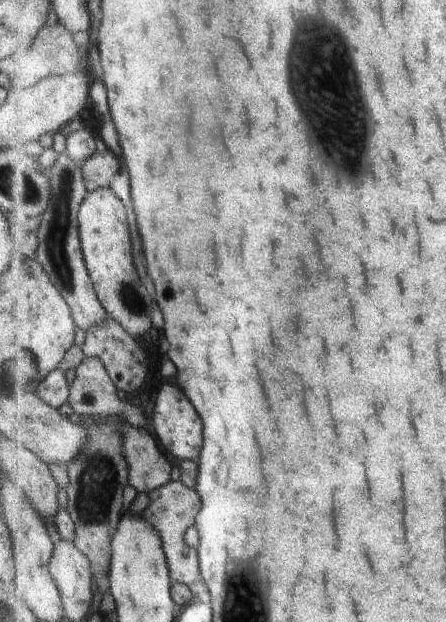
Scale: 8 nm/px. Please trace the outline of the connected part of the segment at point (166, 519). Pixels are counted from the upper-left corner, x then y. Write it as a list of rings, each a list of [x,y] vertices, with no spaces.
[[[171,481],[169,484],[150,493],[151,504],[143,515],[162,536],[163,546],[170,563],[170,575],[175,582],[183,582],[187,586],[197,586],[203,582],[203,572],[199,564],[199,554],[187,544],[187,532],[197,526],[197,516],[203,510],[203,502],[197,490],[187,486],[187,483]]]

